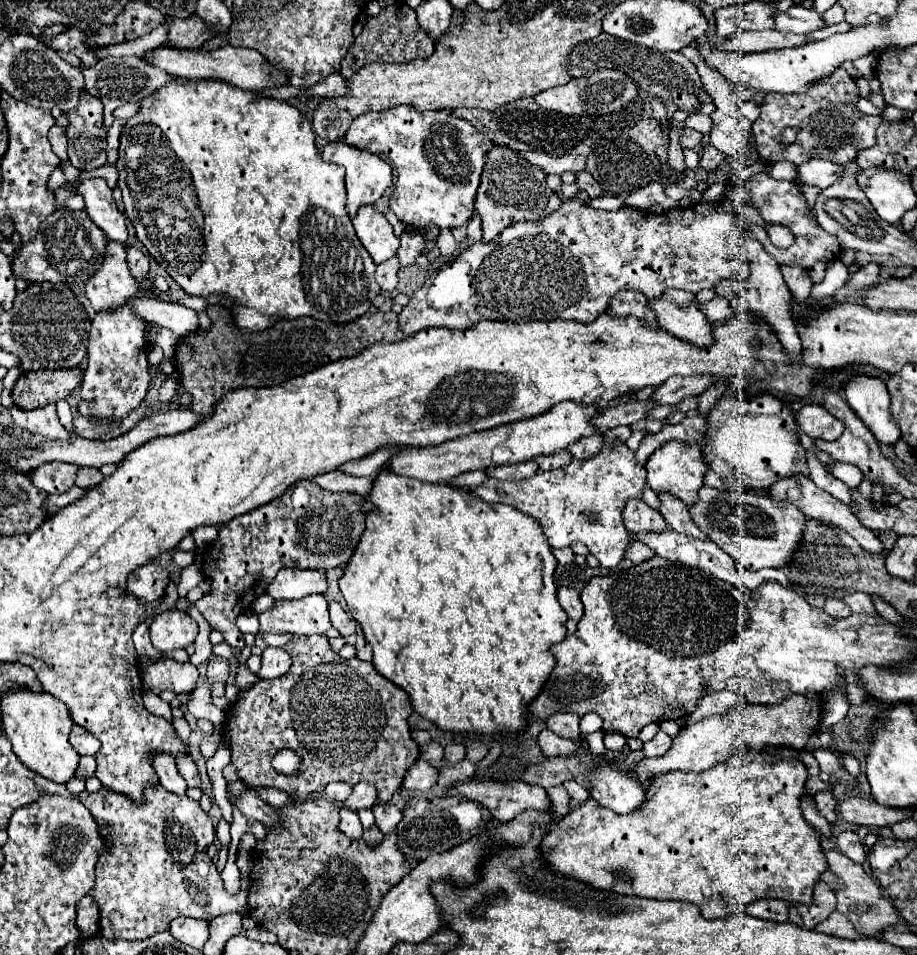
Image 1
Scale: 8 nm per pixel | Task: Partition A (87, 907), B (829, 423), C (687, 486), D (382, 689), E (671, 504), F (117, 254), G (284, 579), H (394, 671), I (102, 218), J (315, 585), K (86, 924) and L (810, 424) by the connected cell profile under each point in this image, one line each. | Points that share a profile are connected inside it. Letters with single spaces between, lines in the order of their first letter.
A K
B L
C
D
E
F
G J
H
I

